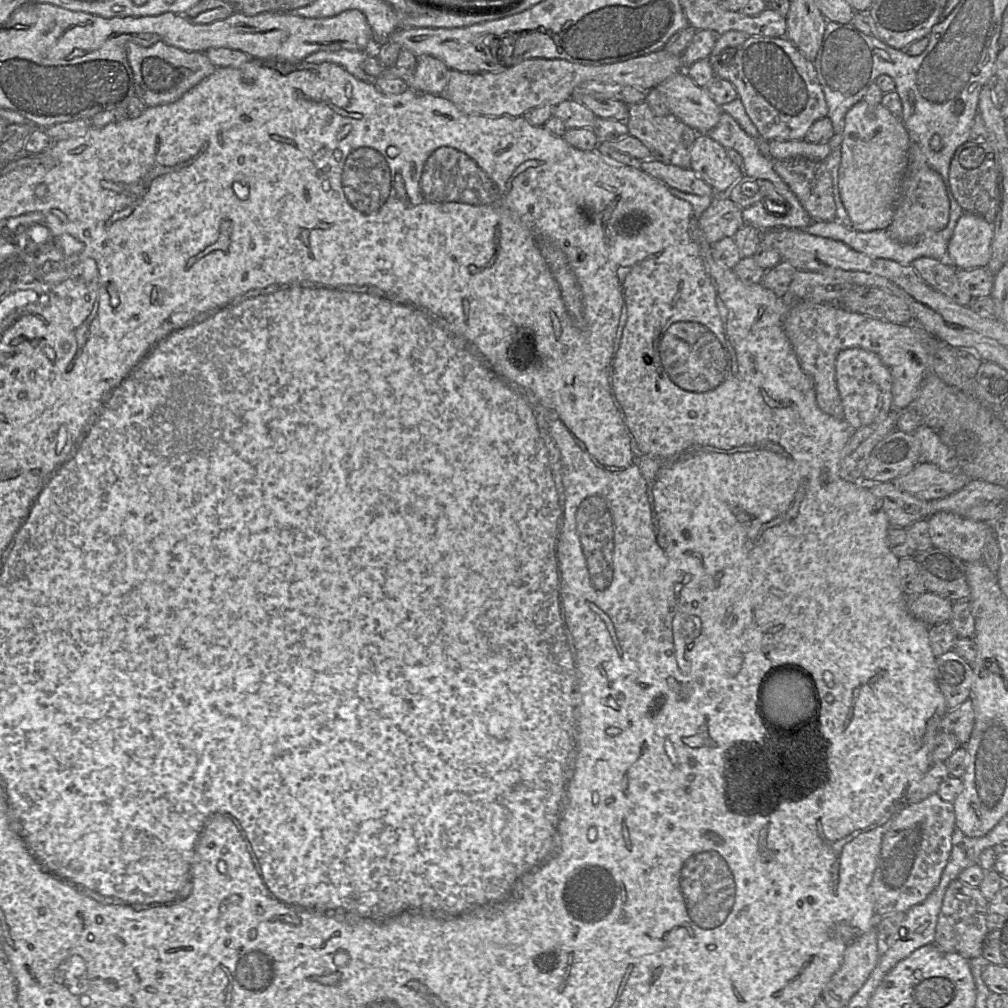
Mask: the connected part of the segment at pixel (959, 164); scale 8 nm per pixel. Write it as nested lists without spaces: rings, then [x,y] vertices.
[[[967,141],[957,148],[949,166],[951,192],[966,213],[973,213],[994,224],[998,207],[997,163],[991,144],[987,141]]]

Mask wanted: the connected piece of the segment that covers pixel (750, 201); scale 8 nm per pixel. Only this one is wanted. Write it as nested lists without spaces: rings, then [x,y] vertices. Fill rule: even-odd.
[[[744,174],[728,191],[727,196],[742,209],[748,208],[760,200],[768,200],[771,204],[782,201],[786,207],[785,201],[787,201],[776,191],[770,181]]]

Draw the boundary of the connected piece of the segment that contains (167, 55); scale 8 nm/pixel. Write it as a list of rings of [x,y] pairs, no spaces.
[[[130,42],[126,45],[126,51],[134,74],[136,96],[142,99],[147,107],[166,105],[179,100],[217,68],[203,52],[186,51],[163,42],[149,47]]]

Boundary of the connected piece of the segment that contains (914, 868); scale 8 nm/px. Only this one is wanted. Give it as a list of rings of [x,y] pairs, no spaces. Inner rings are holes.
[[[937,793],[930,794],[918,803],[907,804],[899,812],[883,836],[877,867],[869,886],[869,893],[878,917],[905,912],[912,906],[922,903],[936,888],[950,856],[955,827],[953,804],[942,800]]]

